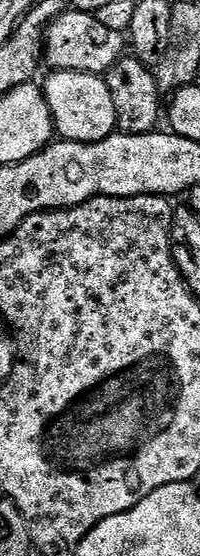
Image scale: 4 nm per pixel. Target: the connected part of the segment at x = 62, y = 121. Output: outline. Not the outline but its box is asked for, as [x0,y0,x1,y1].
[43,70,117,142]

